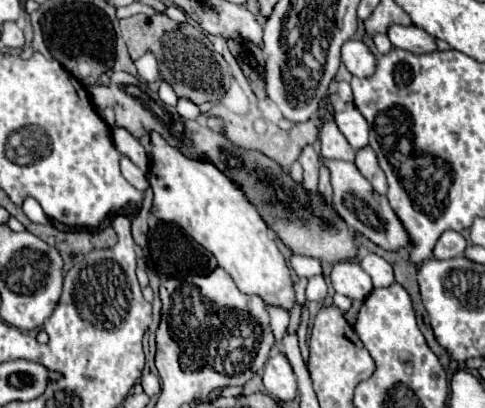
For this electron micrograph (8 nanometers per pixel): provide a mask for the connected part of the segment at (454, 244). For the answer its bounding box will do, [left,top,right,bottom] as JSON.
[434,231,466,259]

